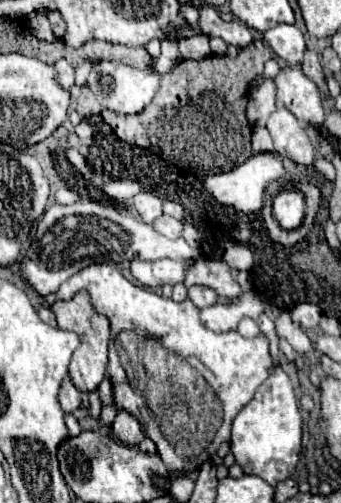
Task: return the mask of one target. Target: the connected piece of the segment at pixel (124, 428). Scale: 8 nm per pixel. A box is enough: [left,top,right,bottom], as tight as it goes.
[112,411,144,445]

